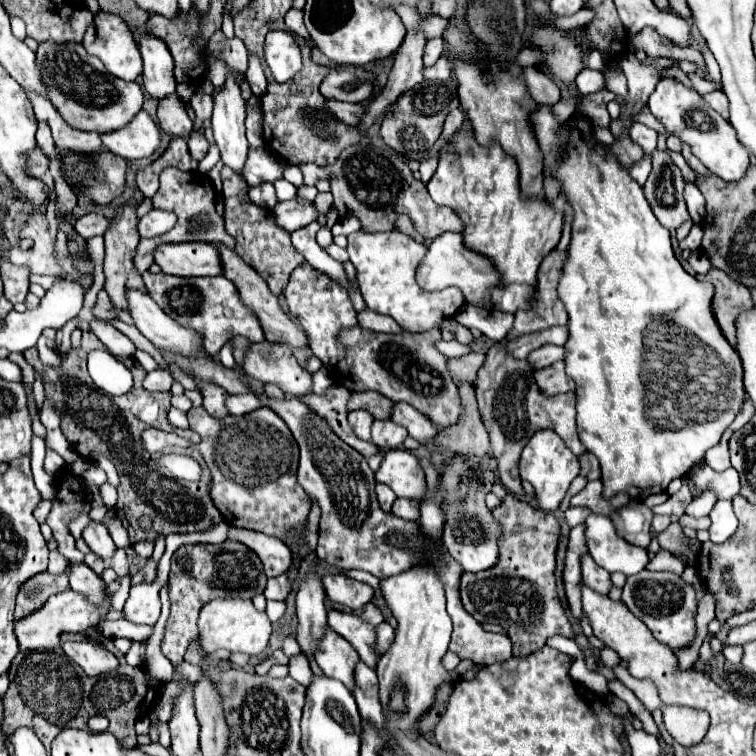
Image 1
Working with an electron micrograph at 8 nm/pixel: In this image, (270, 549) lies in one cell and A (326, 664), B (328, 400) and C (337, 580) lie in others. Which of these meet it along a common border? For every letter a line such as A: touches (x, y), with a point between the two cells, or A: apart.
A: apart
B: apart
C: apart

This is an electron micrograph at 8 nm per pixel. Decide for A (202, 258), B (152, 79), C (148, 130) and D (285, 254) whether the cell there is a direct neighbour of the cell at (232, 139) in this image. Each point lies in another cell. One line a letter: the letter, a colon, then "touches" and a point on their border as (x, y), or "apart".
A: apart
B: apart
C: apart
D: touches (233, 171)

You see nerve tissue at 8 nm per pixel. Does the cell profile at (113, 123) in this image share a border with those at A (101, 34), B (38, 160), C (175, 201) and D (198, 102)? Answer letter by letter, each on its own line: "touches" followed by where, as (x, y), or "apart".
A: touches (104, 65)
B: apart
C: apart
D: apart

